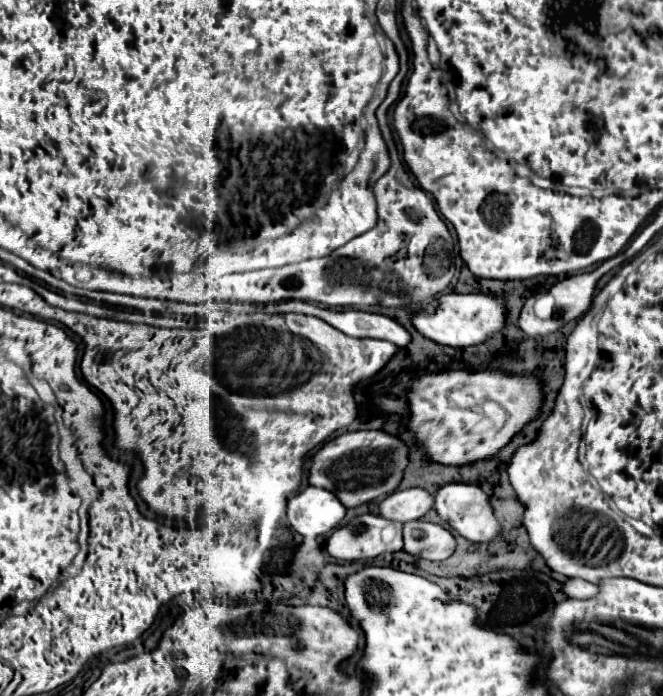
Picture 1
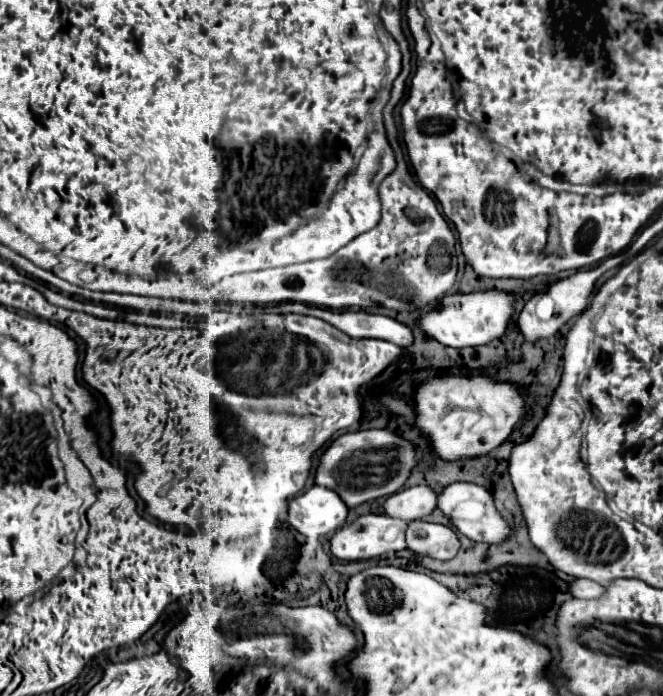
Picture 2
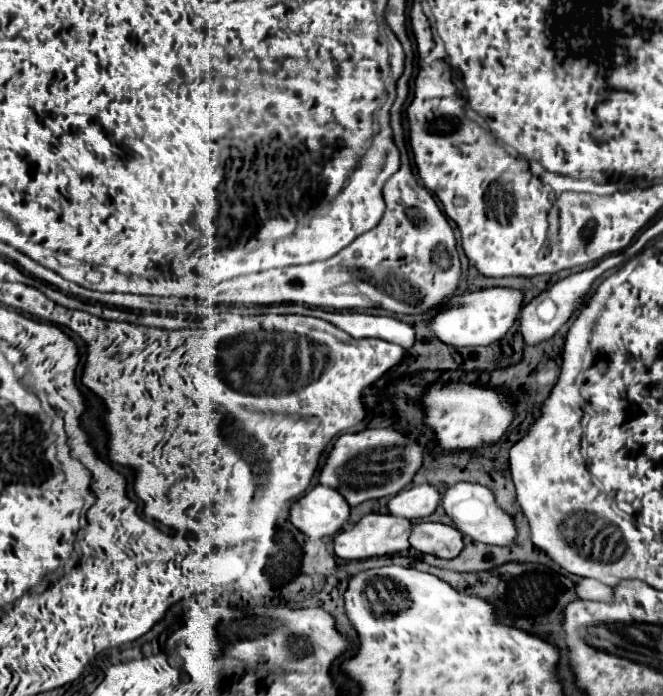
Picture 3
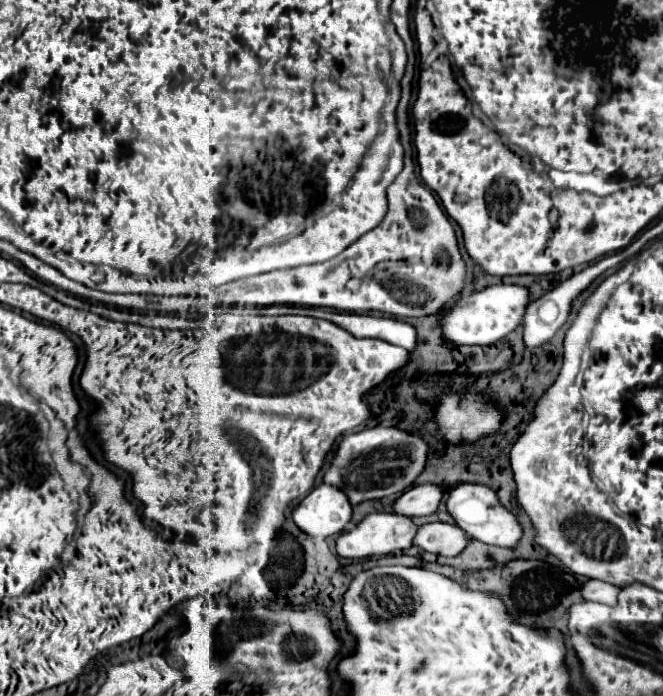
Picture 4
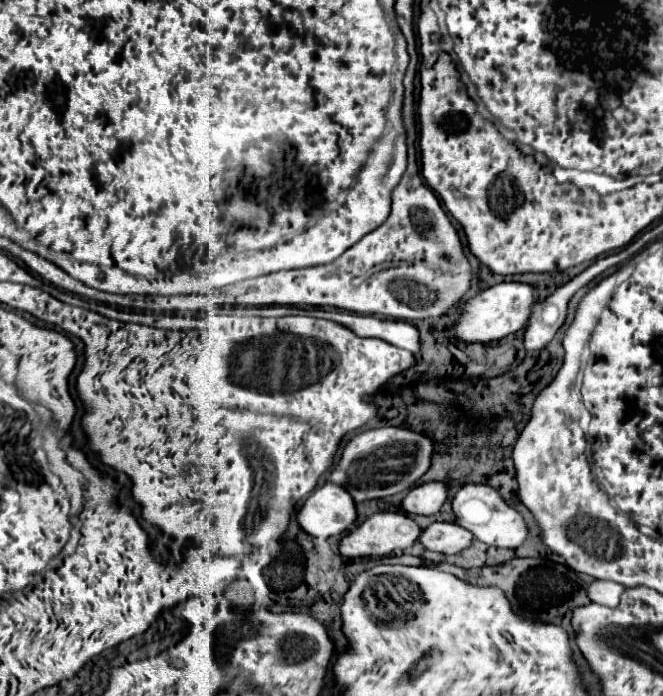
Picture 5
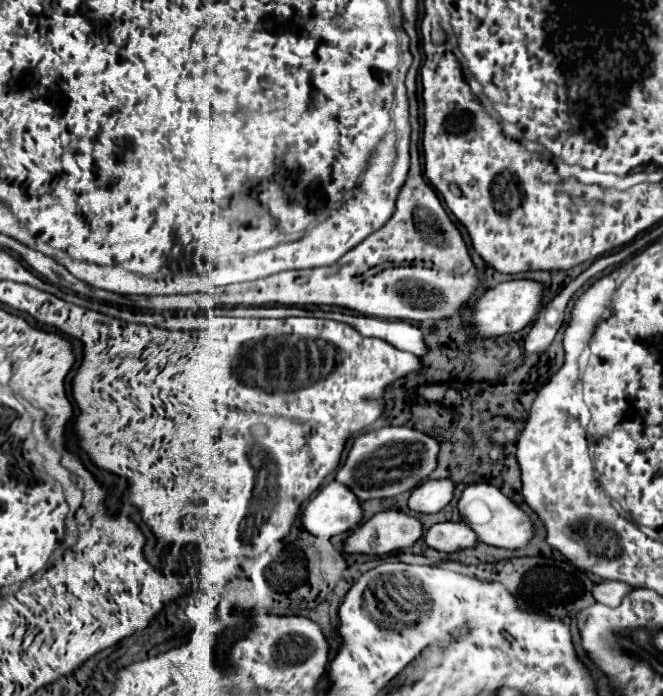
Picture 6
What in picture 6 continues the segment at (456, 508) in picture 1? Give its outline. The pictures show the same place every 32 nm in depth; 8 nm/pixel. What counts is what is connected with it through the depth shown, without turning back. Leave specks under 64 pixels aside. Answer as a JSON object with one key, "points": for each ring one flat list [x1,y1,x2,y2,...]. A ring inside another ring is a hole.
{"points":[[492,484,468,486,458,500,458,510,462,514,462,522,466,522,480,536,480,540,484,544,516,550,516,548,524,548,536,534,534,524,528,518,528,514,514,500,510,500,506,494,502,494,500,488,496,488]]}

